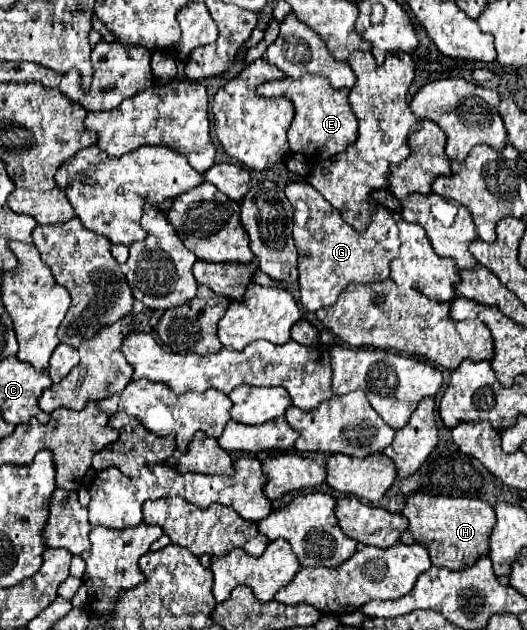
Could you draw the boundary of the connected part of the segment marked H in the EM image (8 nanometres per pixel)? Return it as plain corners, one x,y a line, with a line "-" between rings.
422,491
410,493
402,513
408,517
408,529
402,533
402,543
420,543
428,549
432,565
448,569
466,569
478,557
488,555
488,537
496,523
490,503
474,497
442,497

